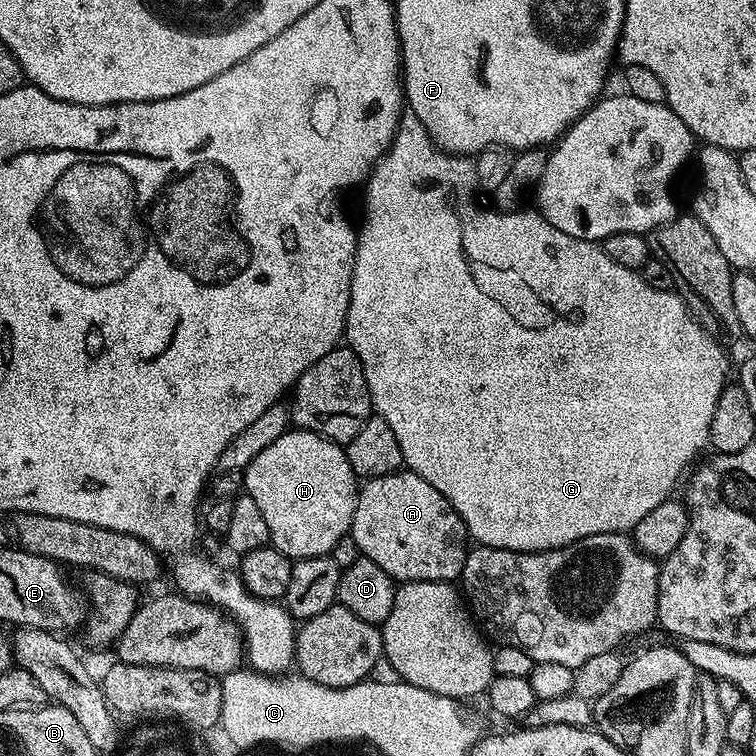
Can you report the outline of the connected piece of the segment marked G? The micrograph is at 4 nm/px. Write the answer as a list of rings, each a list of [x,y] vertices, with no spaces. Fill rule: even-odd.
[[[404,114],[404,115],[401,115],[401,117],[400,117],[400,125],[399,125],[399,126],[398,126],[398,130],[397,130],[397,131],[396,131],[396,133],[395,133],[395,134],[394,134],[394,138],[393,138],[393,139],[392,139],[392,145],[390,145],[390,146],[389,146],[389,148],[388,148],[388,150],[387,150],[387,152],[385,152],[385,153],[384,153],[384,156],[383,156],[383,158],[381,158],[381,160],[379,160],[379,161],[378,161],[378,162],[377,162],[377,163],[376,163],[376,165],[375,165],[375,166],[373,166],[373,168],[372,168],[372,170],[371,170],[371,172],[369,172],[369,174],[368,174],[368,178],[367,178],[367,181],[366,181],[366,183],[365,183],[365,184],[364,184],[364,185],[363,185],[363,188],[362,188],[362,193],[363,193],[363,192],[364,192],[364,217],[362,217],[362,218],[361,218],[361,220],[358,220],[358,231],[357,231],[357,233],[356,233],[356,253],[355,253],[355,254],[354,254],[354,270],[353,270],[353,271],[352,271],[352,277],[351,277],[351,278],[350,278],[350,306],[349,306],[349,307],[348,307],[348,313],[347,313],[347,314],[346,314],[346,322],[345,322],[345,323],[344,323],[344,334],[343,334],[343,339],[344,339],[344,340],[345,340],[345,341],[346,341],[346,344],[347,344],[347,347],[349,347],[349,348],[351,348],[351,350],[352,350],[352,352],[353,352],[353,354],[354,354],[354,355],[356,355],[356,357],[357,357],[357,358],[358,358],[358,359],[360,359],[360,361],[361,361],[361,362],[362,362],[362,370],[363,370],[363,371],[364,371],[364,373],[365,373],[365,374],[366,374],[366,386],[367,386],[367,387],[368,387],[368,389],[369,389],[369,390],[370,390],[370,398],[371,398],[371,399],[372,399],[372,410],[373,410],[373,413],[375,413],[375,415],[378,415],[378,416],[381,416],[381,417],[382,417],[382,419],[384,419],[384,421],[386,421],[386,422],[387,422],[387,424],[388,424],[388,425],[390,425],[390,430],[394,430],[394,434],[395,434],[395,436],[397,436],[397,437],[398,437],[398,447],[399,447],[399,448],[401,448],[401,449],[402,449],[402,458],[403,458],[403,459],[404,459],[404,468],[405,468],[405,469],[407,469],[407,471],[410,471],[410,472],[413,472],[413,473],[414,473],[414,474],[418,474],[418,478],[426,478],[426,482],[430,482],[430,486],[434,486],[434,490],[438,490],[438,494],[442,494],[442,498],[446,498],[446,502],[450,502],[450,506],[454,506],[454,510],[455,510],[455,511],[456,511],[456,513],[458,513],[458,514],[459,514],[459,516],[460,516],[460,517],[461,517],[461,518],[462,518],[462,522],[463,522],[463,523],[464,523],[464,525],[465,525],[465,526],[466,526],[466,530],[467,530],[467,531],[468,531],[468,534],[469,534],[469,537],[471,537],[471,539],[472,539],[472,540],[473,540],[473,541],[475,541],[475,543],[476,543],[476,544],[477,544],[477,545],[480,545],[480,546],[483,546],[483,547],[486,547],[486,548],[501,548],[501,549],[502,549],[502,550],[514,550],[514,551],[515,551],[515,552],[545,552],[545,551],[546,551],[546,550],[554,550],[554,549],[555,549],[555,548],[561,548],[561,547],[562,547],[562,546],[570,546],[570,545],[571,545],[571,544],[573,544],[573,543],[574,543],[574,542],[578,542],[578,541],[579,541],[579,540],[581,540],[581,539],[582,539],[582,538],[586,538],[586,537],[587,537],[587,536],[593,536],[593,535],[594,535],[594,534],[606,534],[606,533],[607,533],[607,532],[622,532],[622,533],[625,533],[625,534],[628,534],[628,533],[631,533],[631,532],[632,532],[632,531],[633,531],[633,528],[635,528],[635,527],[636,527],[636,524],[638,524],[638,523],[640,523],[640,521],[642,521],[642,518],[645,518],[645,516],[646,516],[646,514],[649,514],[649,513],[650,513],[650,511],[652,511],[652,510],[654,510],[654,508],[655,508],[655,507],[656,507],[656,506],[658,506],[658,504],[659,504],[659,503],[662,503],[662,502],[666,502],[666,501],[667,501],[667,500],[668,500],[668,499],[669,499],[669,498],[670,498],[670,497],[671,497],[671,496],[672,496],[672,495],[673,495],[673,493],[675,493],[675,492],[672,492],[672,491],[674,491],[674,490],[675,490],[675,488],[676,488],[676,483],[678,483],[678,482],[679,482],[679,480],[680,480],[680,475],[682,475],[682,474],[683,474],[683,472],[684,472],[684,471],[686,471],[686,472],[685,472],[685,473],[687,473],[687,472],[688,472],[688,471],[689,471],[689,468],[688,468],[688,463],[690,463],[690,462],[691,462],[691,460],[692,460],[692,459],[694,459],[694,458],[695,458],[695,456],[696,456],[696,455],[698,455],[698,454],[699,454],[699,452],[700,452],[700,451],[702,451],[702,450],[703,450],[703,448],[704,448],[704,447],[705,447],[705,448],[706,448],[706,449],[707,449],[707,448],[708,448],[708,447],[709,447],[709,444],[710,444],[710,437],[711,437],[711,435],[712,435],[712,431],[711,431],[711,430],[710,430],[710,422],[711,422],[711,421],[712,421],[712,419],[713,419],[713,418],[714,418],[714,406],[718,406],[718,398],[719,398],[719,397],[720,397],[720,395],[721,395],[721,394],[722,394],[722,390],[723,390],[723,389],[724,389],[724,387],[726,387],[726,385],[727,385],[727,384],[728,384],[728,383],[729,383],[729,380],[730,380],[730,377],[728,377],[728,356],[727,356],[727,354],[726,354],[726,353],[724,353],[724,348],[723,348],[723,346],[722,346],[722,345],[720,345],[720,344],[719,344],[719,342],[720,342],[720,343],[721,343],[721,341],[720,341],[720,340],[719,340],[719,339],[717,339],[717,337],[716,337],[716,336],[715,336],[715,335],[713,335],[713,333],[710,333],[710,332],[707,332],[707,331],[706,331],[706,329],[704,329],[704,327],[703,327],[703,326],[702,326],[702,325],[700,325],[700,324],[699,324],[699,323],[698,323],[698,321],[697,321],[697,320],[696,320],[696,319],[694,319],[694,317],[692,317],[692,312],[691,312],[691,310],[690,310],[690,309],[688,309],[688,306],[687,306],[687,304],[685,304],[685,302],[684,302],[684,300],[683,300],[683,298],[681,298],[681,296],[680,296],[680,294],[679,294],[679,292],[677,292],[677,291],[675,291],[675,290],[673,290],[673,291],[670,291],[670,292],[667,292],[667,291],[666,291],[666,290],[654,290],[654,286],[646,286],[646,282],[645,282],[645,281],[644,281],[644,280],[643,280],[643,279],[642,279],[642,278],[641,278],[641,277],[640,277],[640,274],[639,274],[639,271],[637,271],[637,269],[634,269],[634,268],[627,268],[627,267],[626,267],[626,266],[618,266],[618,265],[617,265],[617,264],[616,264],[616,263],[615,263],[615,262],[614,262],[614,258],[610,258],[610,254],[606,254],[606,250],[605,250],[605,249],[604,249],[604,248],[603,248],[603,247],[602,247],[602,246],[601,246],[601,245],[600,245],[600,244],[599,244],[599,243],[597,243],[597,241],[594,241],[594,240],[583,240],[583,239],[582,239],[582,238],[570,238],[570,234],[562,234],[562,230],[558,230],[558,226],[550,226],[550,222],[549,222],[549,221],[548,221],[548,219],[547,219],[547,218],[545,218],[545,217],[544,217],[544,216],[542,216],[542,215],[540,215],[540,213],[539,213],[539,211],[536,211],[536,210],[532,210],[532,212],[528,212],[528,211],[529,211],[529,210],[521,210],[521,211],[518,211],[518,212],[502,212],[502,211],[499,211],[499,210],[497,210],[497,209],[496,209],[496,208],[495,208],[495,207],[492,207],[492,206],[487,206],[487,207],[488,207],[488,208],[483,208],[483,206],[482,206],[482,205],[480,205],[480,204],[479,204],[479,202],[478,202],[478,201],[476,201],[476,194],[477,194],[477,195],[478,195],[478,185],[477,185],[477,179],[476,179],[476,174],[475,174],[475,166],[474,166],[474,163],[473,163],[473,161],[472,161],[472,160],[471,160],[471,159],[469,159],[469,157],[467,157],[467,156],[457,156],[457,155],[455,155],[455,154],[453,154],[453,153],[451,153],[451,152],[444,152],[444,151],[443,151],[443,150],[442,150],[442,149],[440,149],[440,147],[439,147],[439,146],[438,146],[438,145],[436,145],[436,144],[434,144],[434,143],[432,143],[432,139],[431,139],[431,138],[430,138],[430,134],[429,134],[429,133],[428,133],[428,131],[427,131],[427,130],[426,130],[426,126],[422,126],[422,122],[418,122],[418,118],[417,118],[417,117],[416,117],[416,116],[413,116],[413,115],[411,115],[411,114]]]

